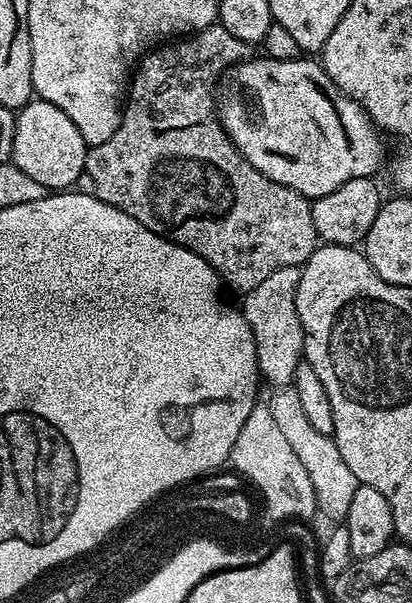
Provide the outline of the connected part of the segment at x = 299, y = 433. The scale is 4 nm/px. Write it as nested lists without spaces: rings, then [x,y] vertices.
[[[293,386],[275,390],[273,394],[268,400],[270,412],[276,426],[284,433],[284,441],[288,441],[288,446],[296,453],[296,457],[300,457],[300,465],[304,465],[305,471],[308,472],[308,481],[312,481],[312,489],[318,502],[317,510],[334,519],[330,521],[345,520],[348,505],[352,505],[352,496],[360,486],[357,477],[352,473],[352,469],[348,469],[344,457],[340,457],[340,449],[336,449],[333,438],[317,431],[308,421],[304,408],[300,406],[300,397],[296,397]]]

